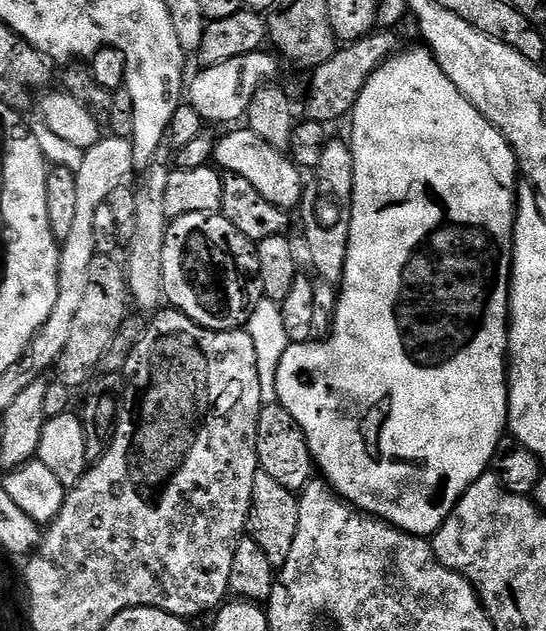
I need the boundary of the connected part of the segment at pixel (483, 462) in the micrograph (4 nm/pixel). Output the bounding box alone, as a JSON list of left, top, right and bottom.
[275,45,514,537]

